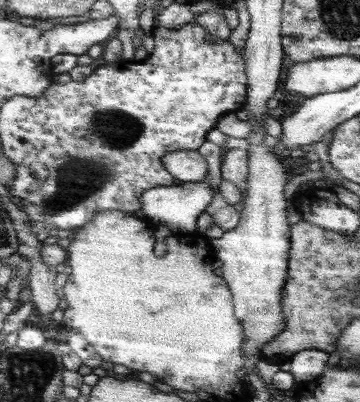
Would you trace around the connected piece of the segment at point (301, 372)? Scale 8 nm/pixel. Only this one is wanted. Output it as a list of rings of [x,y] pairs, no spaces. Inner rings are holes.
[[[301,350],[292,354],[291,374],[298,386],[304,382],[314,382],[328,368],[329,354],[319,350]]]

